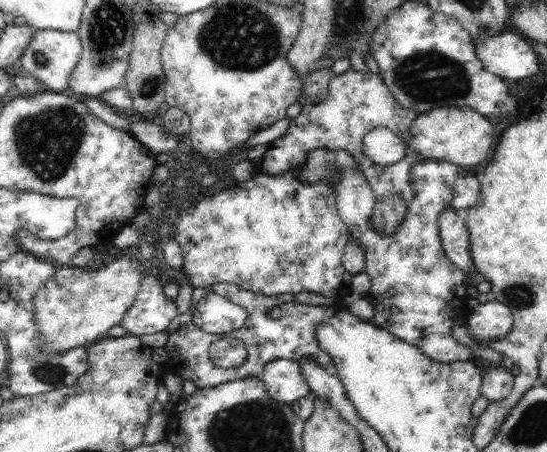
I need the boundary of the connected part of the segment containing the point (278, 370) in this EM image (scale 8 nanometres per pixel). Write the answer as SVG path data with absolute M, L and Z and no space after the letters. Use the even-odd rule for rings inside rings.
M276 359L265 365L260 373L268 394L278 402L291 404L311 393L299 362Z

